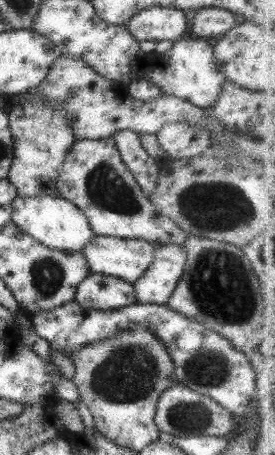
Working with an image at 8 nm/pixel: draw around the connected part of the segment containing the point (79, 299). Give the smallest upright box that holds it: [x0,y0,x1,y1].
[74,272,137,311]

